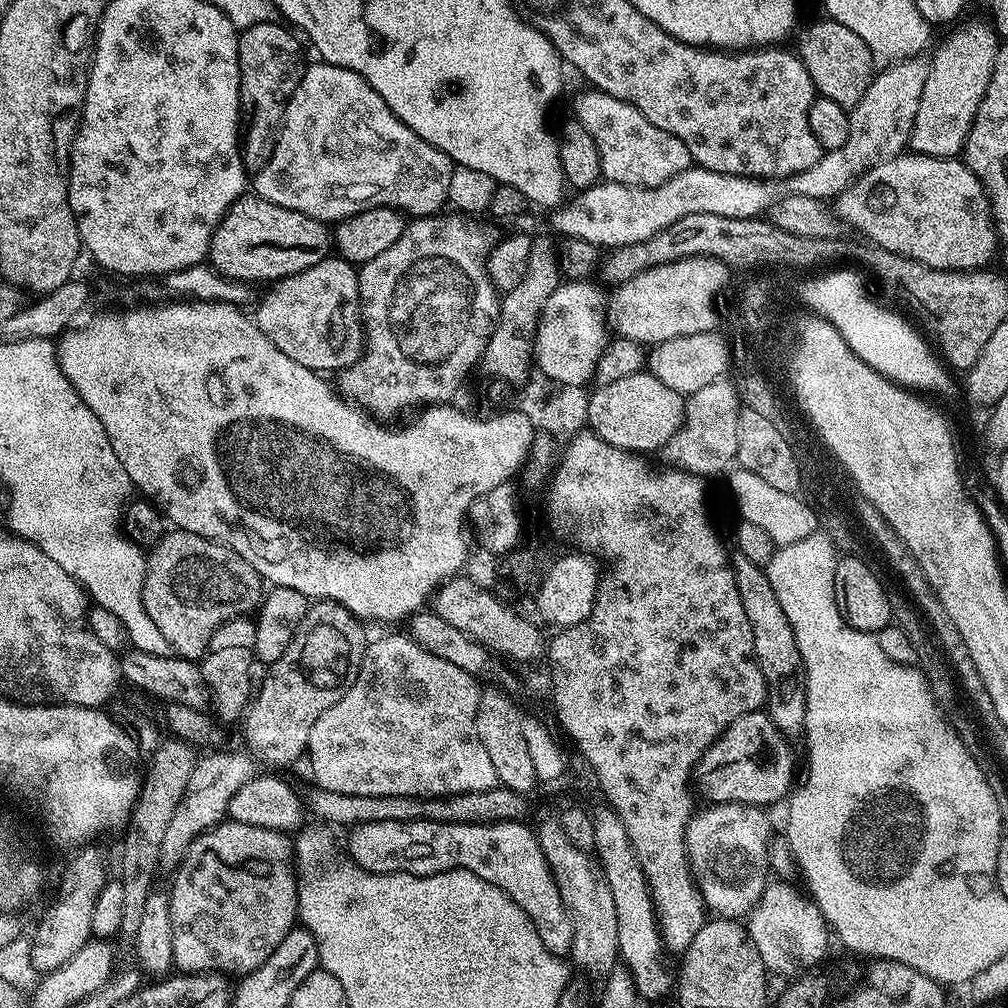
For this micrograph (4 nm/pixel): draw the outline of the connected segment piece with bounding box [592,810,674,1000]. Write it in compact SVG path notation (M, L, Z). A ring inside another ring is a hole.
M611 810L596 812L592 825L594 826L594 849L595 859L600 859L599 867L602 869L602 879L614 897L614 910L618 913L618 946L620 947L619 957L623 960L628 972L634 978L637 993L648 1000L660 1000L664 995L671 993L674 988L673 973L668 973L666 965L662 964L658 956L662 954L662 945L659 938L659 929L656 926L656 911L652 906L652 895L648 890L648 883L640 869L640 863L632 853L632 847L626 834L626 826L618 818L618 814Z

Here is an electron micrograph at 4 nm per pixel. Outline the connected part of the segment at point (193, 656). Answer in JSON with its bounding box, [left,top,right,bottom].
[142,530,262,661]

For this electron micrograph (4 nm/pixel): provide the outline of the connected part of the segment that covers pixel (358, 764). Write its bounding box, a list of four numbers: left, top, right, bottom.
[306,634,498,798]

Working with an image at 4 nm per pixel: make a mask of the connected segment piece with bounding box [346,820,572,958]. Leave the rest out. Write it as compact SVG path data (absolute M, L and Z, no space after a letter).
M433 820L366 822L355 825L347 833L346 852L355 864L368 872L405 872L415 876L433 876L436 872L448 872L451 868L465 868L467 872L478 874L478 878L498 886L498 890L506 893L528 915L530 922L534 922L534 930L538 930L538 938L542 938L542 946L546 946L550 954L564 958L572 950L572 923L562 902L562 894L558 894L558 886L550 874L550 866L542 854L536 832L526 825L519 820L507 820L501 824L443 824Z

